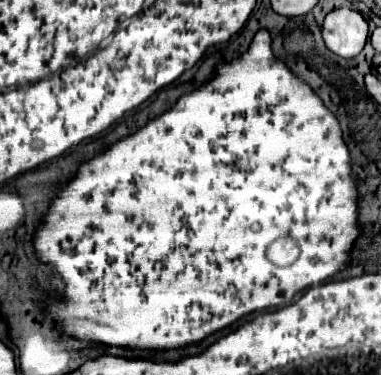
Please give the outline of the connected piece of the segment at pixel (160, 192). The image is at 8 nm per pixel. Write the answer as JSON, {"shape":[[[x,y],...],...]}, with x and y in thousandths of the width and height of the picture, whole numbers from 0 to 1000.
{"shape":[[[685,75],[633,155],[575,171],[564,208],[549,224],[475,256],[444,299],[396,320],[365,352],[302,379],[302,389],[276,411],[223,432],[181,496],[155,523],[144,523],[129,571],[118,576],[108,608],[92,619],[92,667],[113,699],[139,704],[139,720],[171,757],[165,805],[129,816],[129,837],[144,853],[150,880],[281,923],[444,933],[480,928],[496,912],[522,912],[669,827],[759,811],[780,779],[848,752],[853,741],[869,741],[916,699],[916,667],[942,629],[942,512],[927,475],[916,469],[916,448],[916,400],[906,389],[885,315],[848,283],[843,261],[832,267],[832,256],[795,213],[785,213],[764,187],[753,187],[748,171],[717,155],[711,96],[696,75]]]}

